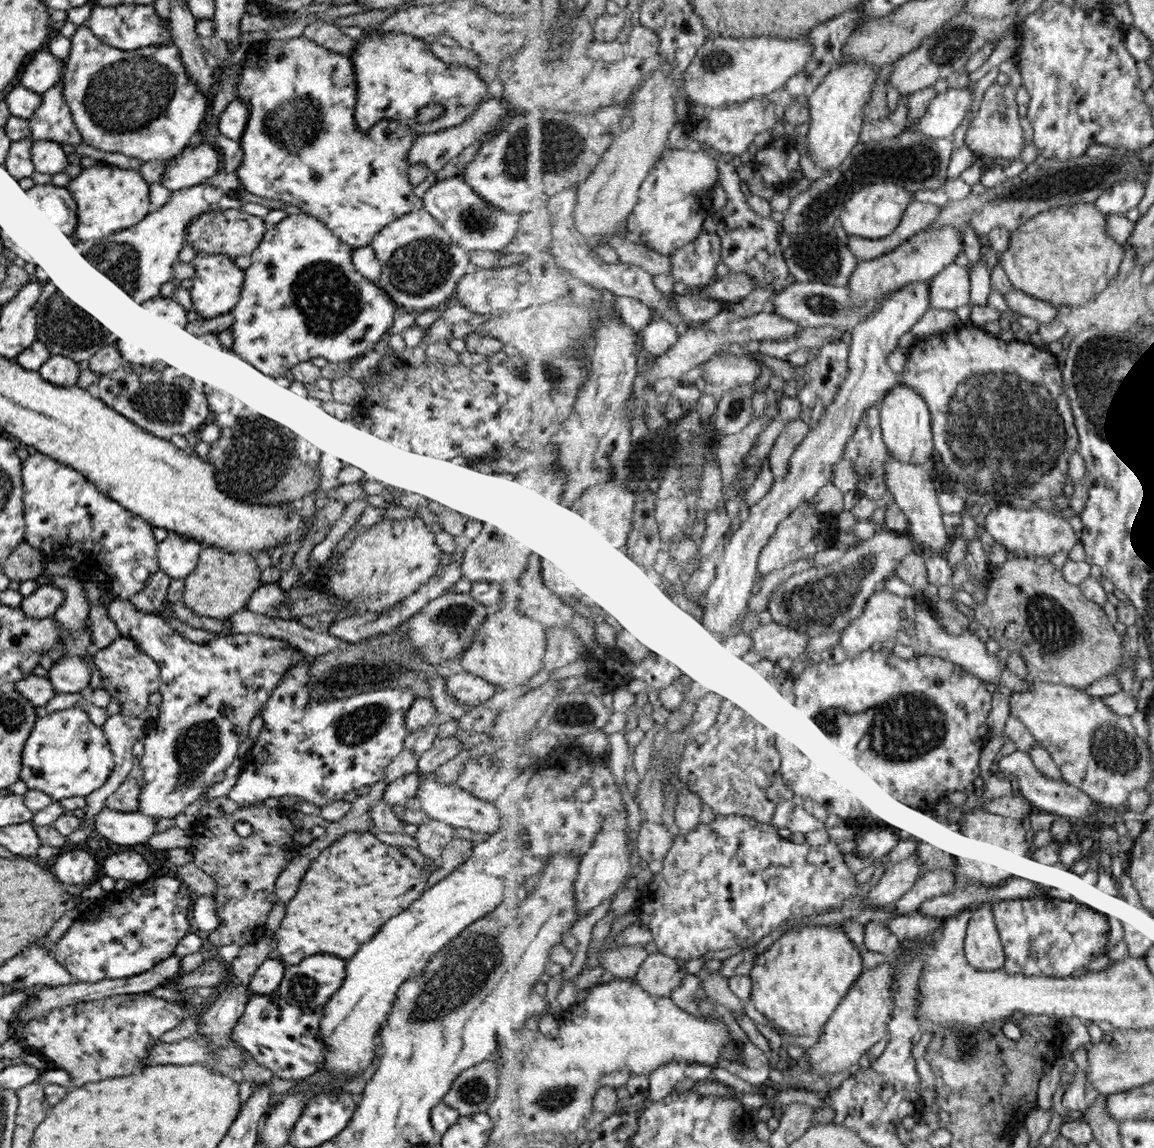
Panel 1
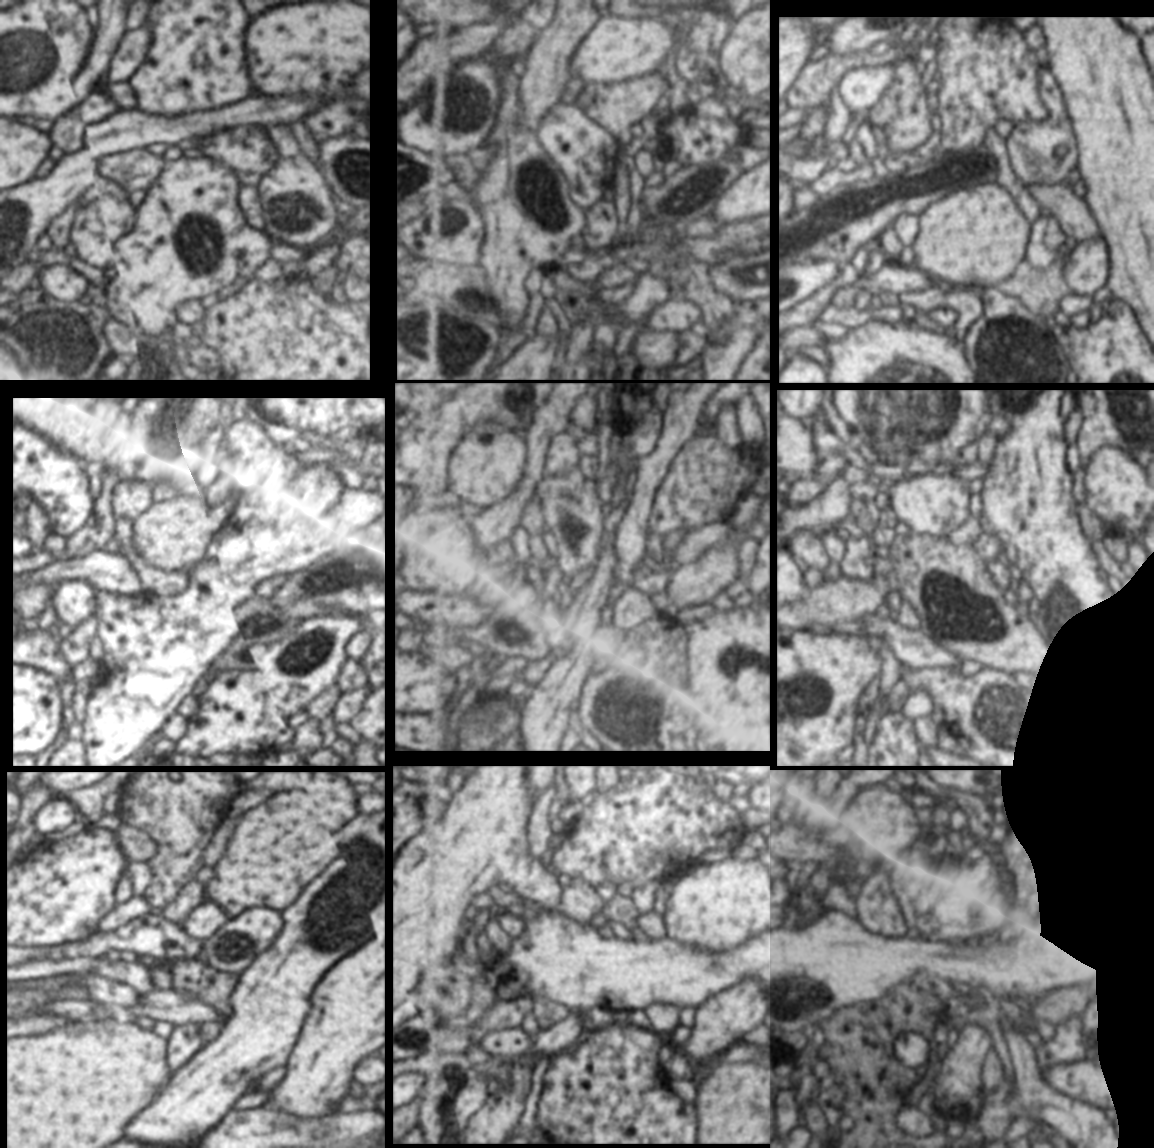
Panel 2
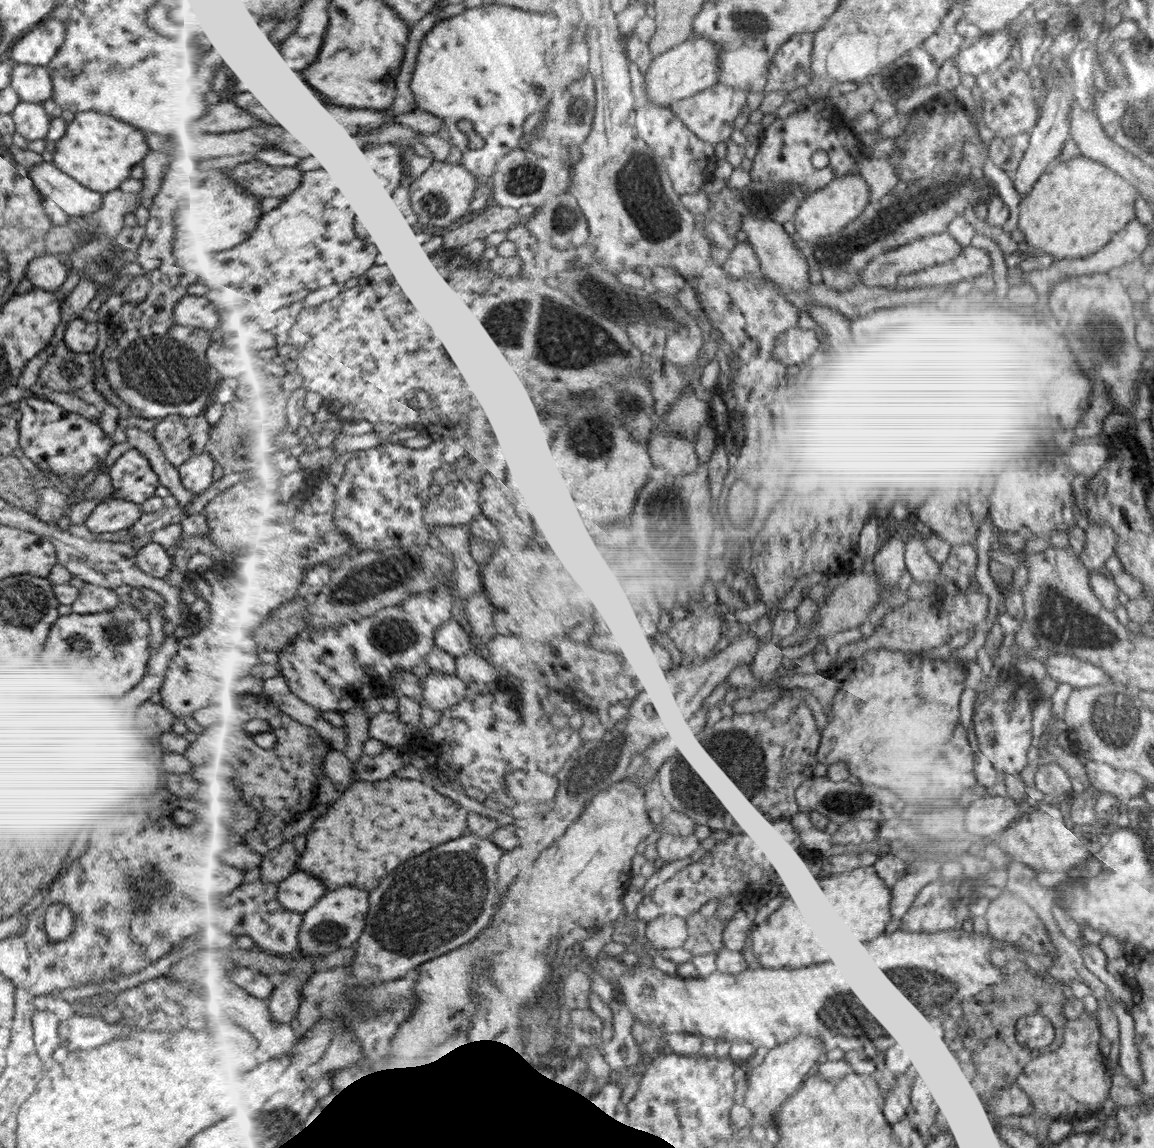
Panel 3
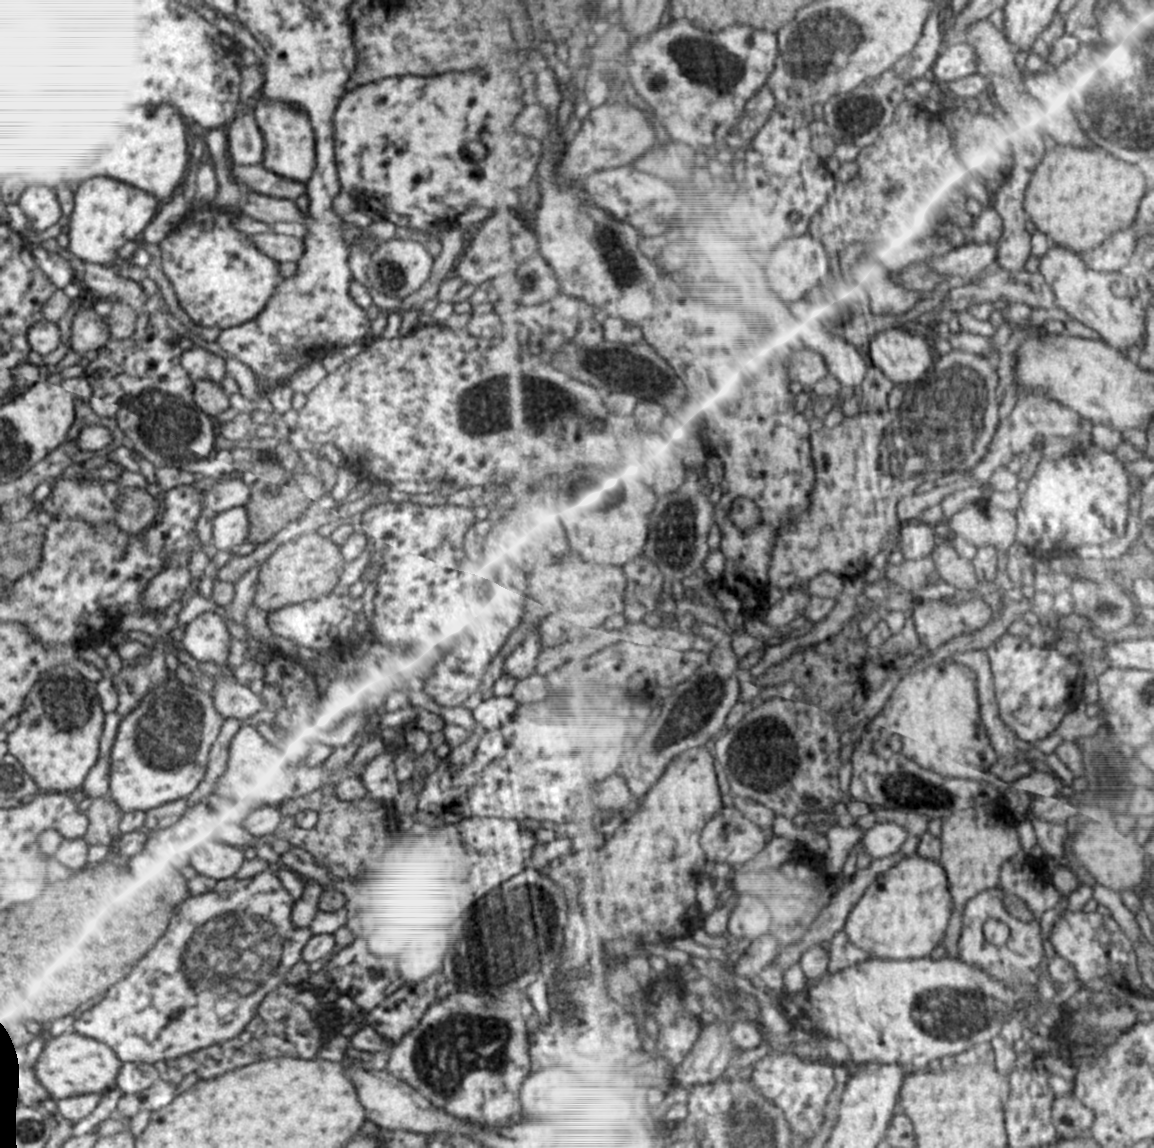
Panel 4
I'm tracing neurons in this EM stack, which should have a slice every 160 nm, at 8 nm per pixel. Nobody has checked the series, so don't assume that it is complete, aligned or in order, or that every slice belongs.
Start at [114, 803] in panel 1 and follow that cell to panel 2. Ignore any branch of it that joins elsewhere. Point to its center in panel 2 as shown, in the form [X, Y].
[69, 758]

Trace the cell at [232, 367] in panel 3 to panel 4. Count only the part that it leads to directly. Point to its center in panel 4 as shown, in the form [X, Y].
[208, 397]

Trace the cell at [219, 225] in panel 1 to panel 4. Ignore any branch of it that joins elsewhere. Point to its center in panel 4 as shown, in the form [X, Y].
[282, 249]

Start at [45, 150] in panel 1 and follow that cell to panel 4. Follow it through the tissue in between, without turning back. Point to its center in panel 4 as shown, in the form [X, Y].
[39, 203]

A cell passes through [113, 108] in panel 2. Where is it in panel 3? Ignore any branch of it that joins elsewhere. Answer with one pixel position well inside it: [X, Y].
[226, 117]

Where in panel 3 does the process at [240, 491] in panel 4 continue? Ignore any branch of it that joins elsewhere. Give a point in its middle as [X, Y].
[180, 437]

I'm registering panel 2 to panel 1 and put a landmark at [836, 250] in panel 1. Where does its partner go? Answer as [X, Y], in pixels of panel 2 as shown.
[734, 218]

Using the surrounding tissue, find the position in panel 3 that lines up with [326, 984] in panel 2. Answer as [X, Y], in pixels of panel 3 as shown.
[407, 978]

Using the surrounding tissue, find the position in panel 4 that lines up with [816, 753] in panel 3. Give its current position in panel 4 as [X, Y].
[856, 736]

